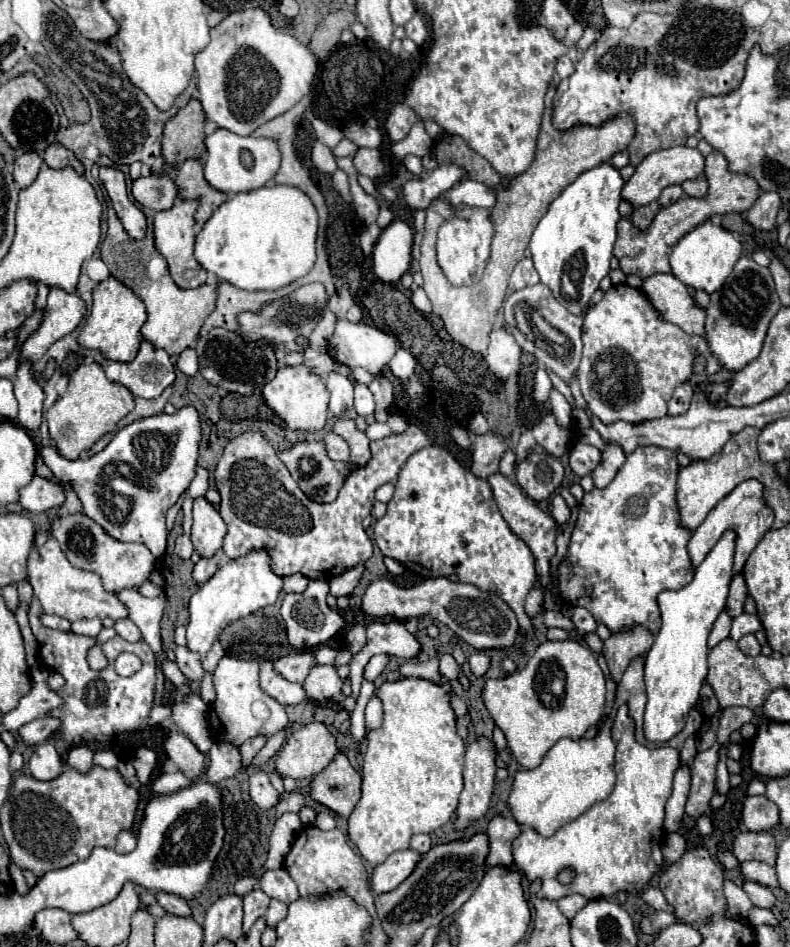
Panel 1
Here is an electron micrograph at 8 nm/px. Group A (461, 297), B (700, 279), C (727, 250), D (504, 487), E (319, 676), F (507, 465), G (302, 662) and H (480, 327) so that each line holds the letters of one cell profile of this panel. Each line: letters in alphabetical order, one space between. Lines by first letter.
A H
B C
D
E
F
G

